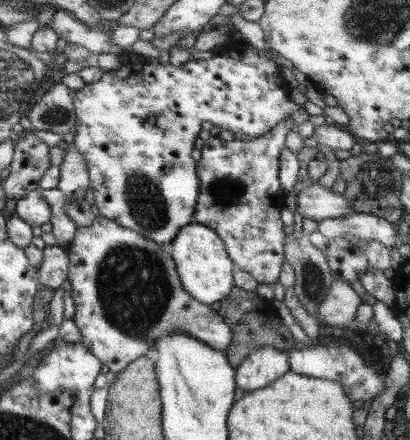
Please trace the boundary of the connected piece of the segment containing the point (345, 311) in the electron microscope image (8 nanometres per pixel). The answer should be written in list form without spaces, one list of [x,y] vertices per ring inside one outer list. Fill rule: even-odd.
[[[332,280],[324,299],[317,307],[317,317],[332,327],[346,327],[362,303],[356,292],[344,280]]]

